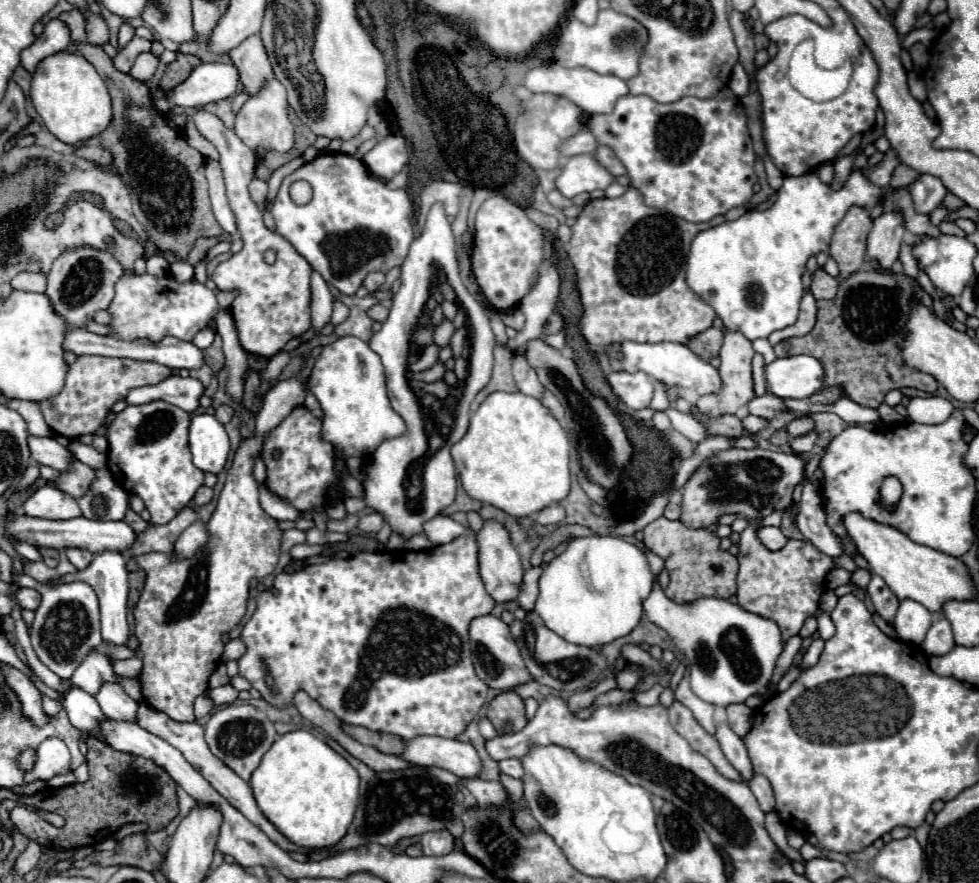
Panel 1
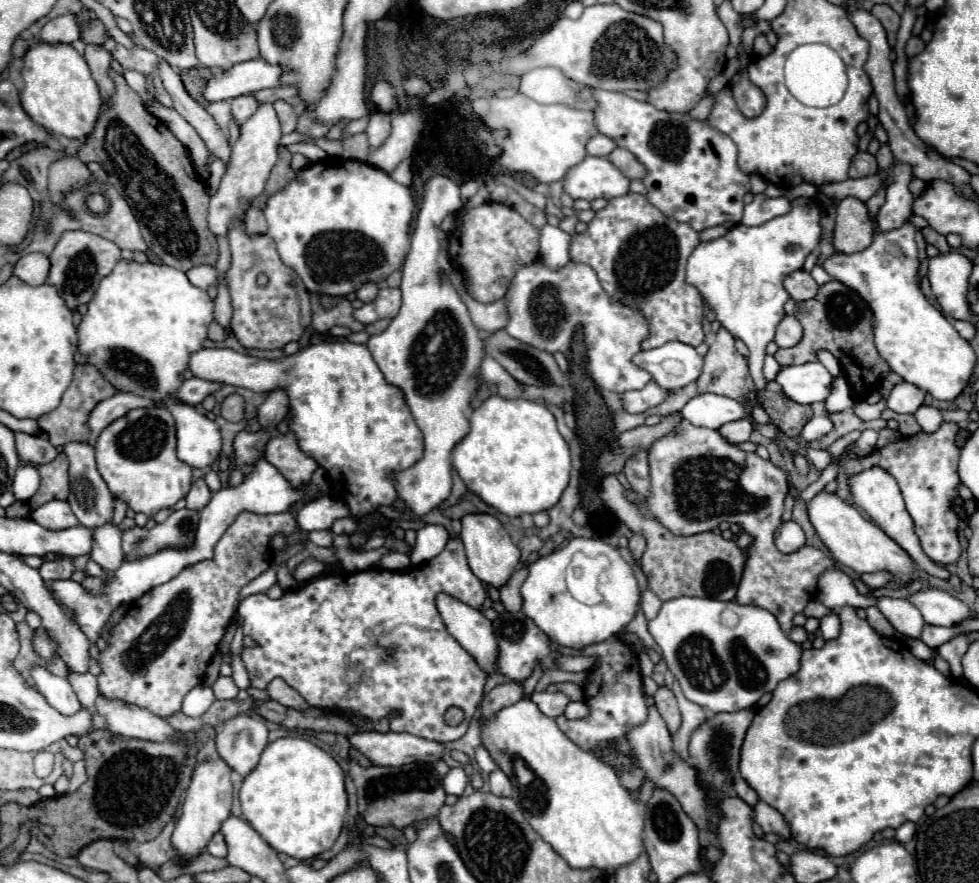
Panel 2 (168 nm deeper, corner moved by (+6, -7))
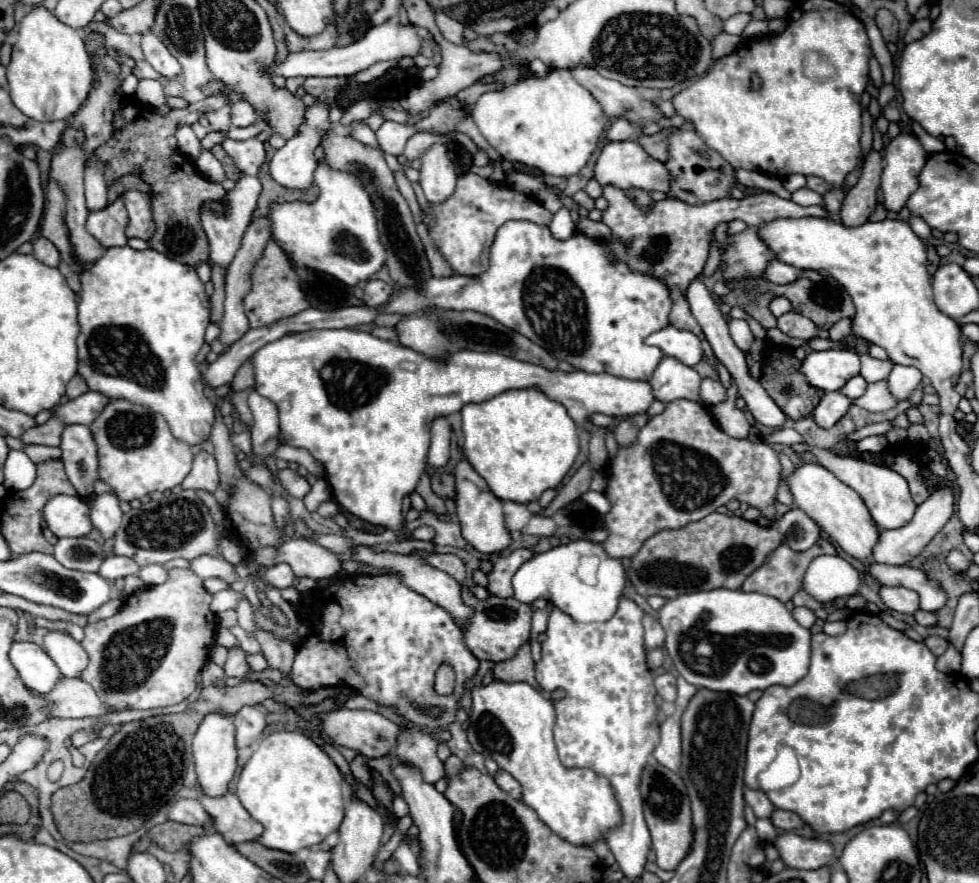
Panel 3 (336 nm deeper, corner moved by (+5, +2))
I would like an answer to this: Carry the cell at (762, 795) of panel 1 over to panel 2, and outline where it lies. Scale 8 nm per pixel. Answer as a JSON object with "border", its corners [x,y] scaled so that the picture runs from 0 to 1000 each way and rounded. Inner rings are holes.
{"border":[[[774,907],[770,912],[770,928],[780,939],[780,943],[793,943],[799,950],[807,950],[807,934],[803,932],[803,928],[780,907]]]}

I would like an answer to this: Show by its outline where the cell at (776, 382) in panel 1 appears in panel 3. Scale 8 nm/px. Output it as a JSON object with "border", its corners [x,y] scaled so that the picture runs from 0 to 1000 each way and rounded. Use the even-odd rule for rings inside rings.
{"border":[[[871,396],[826,399],[818,410],[818,424],[841,444],[859,442],[869,426],[877,424],[877,401]]]}

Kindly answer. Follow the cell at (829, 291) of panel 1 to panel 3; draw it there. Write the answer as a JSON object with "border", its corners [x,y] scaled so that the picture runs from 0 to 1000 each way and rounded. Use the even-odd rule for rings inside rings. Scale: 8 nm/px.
{"border":[[[790,294],[790,297],[785,297],[781,313],[790,322],[808,322],[810,317],[814,317],[818,313],[818,306],[812,304],[812,301],[808,301],[808,299]]]}

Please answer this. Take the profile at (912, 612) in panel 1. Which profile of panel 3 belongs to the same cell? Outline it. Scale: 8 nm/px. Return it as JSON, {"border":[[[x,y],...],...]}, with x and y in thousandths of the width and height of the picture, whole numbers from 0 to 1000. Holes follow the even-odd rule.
{"border":[[[900,666],[900,680],[908,691],[920,695],[935,695],[939,691],[939,675],[926,666]]]}

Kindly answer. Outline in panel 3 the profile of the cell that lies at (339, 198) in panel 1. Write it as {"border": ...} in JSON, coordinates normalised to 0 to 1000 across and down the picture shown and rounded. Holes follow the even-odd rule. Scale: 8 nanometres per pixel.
{"border":[[[334,183],[322,193],[326,222],[322,229],[287,229],[277,231],[275,249],[279,270],[297,290],[303,304],[320,304],[332,308],[354,324],[375,319],[393,301],[393,281],[387,272],[385,245],[375,213],[359,195],[344,195]]]}

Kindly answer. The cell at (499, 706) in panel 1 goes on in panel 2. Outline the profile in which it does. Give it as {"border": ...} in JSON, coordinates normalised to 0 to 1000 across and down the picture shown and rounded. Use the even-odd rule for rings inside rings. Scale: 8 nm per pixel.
{"border":[[[521,771],[521,773],[507,776],[501,785],[494,787],[492,810],[498,814],[503,812],[503,807],[509,807],[515,798],[525,798],[531,792],[533,792],[533,773]]]}

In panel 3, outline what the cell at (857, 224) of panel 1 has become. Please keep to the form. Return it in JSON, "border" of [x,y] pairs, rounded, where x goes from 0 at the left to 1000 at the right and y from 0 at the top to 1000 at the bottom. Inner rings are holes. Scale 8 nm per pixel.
{"border":[[[890,170],[882,183],[882,197],[877,206],[865,217],[859,233],[859,254],[865,258],[879,256],[888,249],[890,240],[896,233],[896,213],[902,193],[902,177]]]}

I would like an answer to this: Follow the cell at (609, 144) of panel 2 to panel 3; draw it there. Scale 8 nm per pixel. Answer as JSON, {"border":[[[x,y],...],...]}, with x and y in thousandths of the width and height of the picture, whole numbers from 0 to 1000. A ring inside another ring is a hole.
{"border":[[[632,134],[632,136],[628,136],[628,138],[624,140],[624,145],[620,147],[620,154],[618,154],[618,156],[624,159],[624,161],[634,161],[634,159],[645,159],[649,149],[651,149],[651,147],[649,147],[649,143],[647,143],[645,138]]]}

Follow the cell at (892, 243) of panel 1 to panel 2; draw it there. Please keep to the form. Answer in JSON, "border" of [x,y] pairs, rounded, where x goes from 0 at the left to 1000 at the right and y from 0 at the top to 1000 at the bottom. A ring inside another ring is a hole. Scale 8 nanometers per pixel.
{"border":[[[913,185],[909,210],[905,212],[905,230],[897,241],[897,259],[911,262],[921,257],[932,243],[934,221],[930,219],[930,205],[934,203],[932,189],[927,185]]]}

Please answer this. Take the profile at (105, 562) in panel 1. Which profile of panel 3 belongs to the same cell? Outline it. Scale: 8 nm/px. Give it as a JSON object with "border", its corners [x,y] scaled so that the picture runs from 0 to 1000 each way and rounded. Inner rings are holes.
{"border":[[[103,559],[93,566],[93,591],[105,612],[111,612],[113,607],[117,607],[120,598],[124,596],[124,584],[126,582],[124,582],[120,562]]]}

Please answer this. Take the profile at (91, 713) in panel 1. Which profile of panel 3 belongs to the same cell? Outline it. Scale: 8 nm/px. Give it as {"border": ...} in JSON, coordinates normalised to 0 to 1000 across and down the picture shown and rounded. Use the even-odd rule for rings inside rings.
{"border":[[[13,727],[9,745],[17,757],[21,770],[40,786],[52,784],[62,770],[62,759],[54,747],[50,747],[48,738],[34,727]]]}

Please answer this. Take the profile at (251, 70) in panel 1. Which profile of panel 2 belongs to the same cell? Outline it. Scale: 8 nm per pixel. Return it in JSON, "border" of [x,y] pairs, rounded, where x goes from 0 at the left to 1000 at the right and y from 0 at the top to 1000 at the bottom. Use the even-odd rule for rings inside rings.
{"border":[[[247,108],[237,112],[237,133],[241,142],[247,142],[253,133],[257,133],[261,123],[264,123],[264,114],[257,108]]]}

